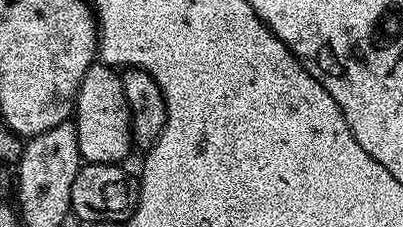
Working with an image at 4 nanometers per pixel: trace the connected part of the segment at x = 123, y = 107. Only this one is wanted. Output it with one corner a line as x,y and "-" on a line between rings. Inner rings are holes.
94,62
86,70
86,74
82,78
82,86
78,90
76,95
76,106
74,109
74,123
76,126
76,133
78,134
78,146
80,147
80,159
81,161
89,164
120,164
124,162
124,159
128,156
128,151
133,151
134,145
132,143
132,123
130,122
130,106
126,102
126,94
122,90
122,82
120,81
121,73
115,68
109,68
107,64
103,62

